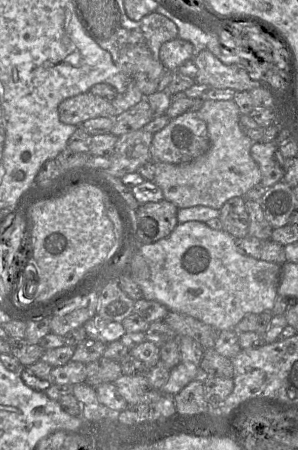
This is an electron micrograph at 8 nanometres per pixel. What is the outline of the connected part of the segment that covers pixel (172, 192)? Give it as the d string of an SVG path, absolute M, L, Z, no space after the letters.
M233 99L205 100L197 114L206 124L210 148L204 155L186 164L156 163L157 171L154 182L162 189L164 199L173 203L179 209L204 206L220 210L229 199L243 197L250 189L261 182L259 167L251 156L251 147L254 142L240 128L240 112Z

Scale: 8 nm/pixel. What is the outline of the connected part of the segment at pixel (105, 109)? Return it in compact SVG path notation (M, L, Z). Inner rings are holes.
M90 91L67 98L58 106L60 121L74 126L107 113L111 113L111 101Z

